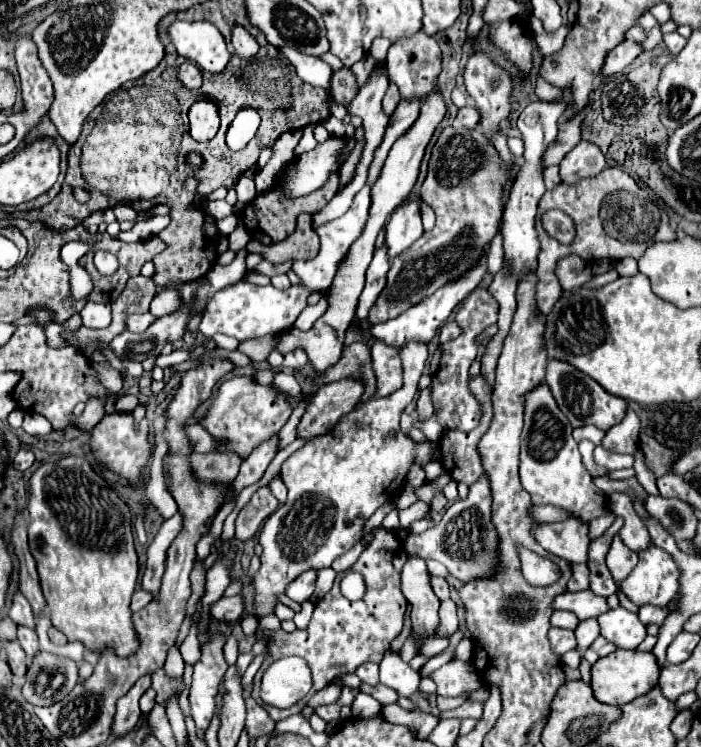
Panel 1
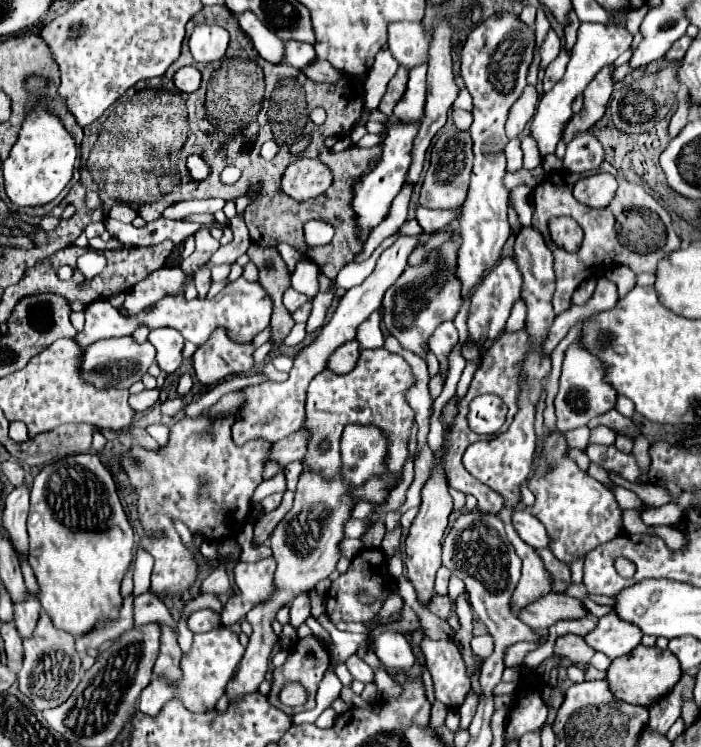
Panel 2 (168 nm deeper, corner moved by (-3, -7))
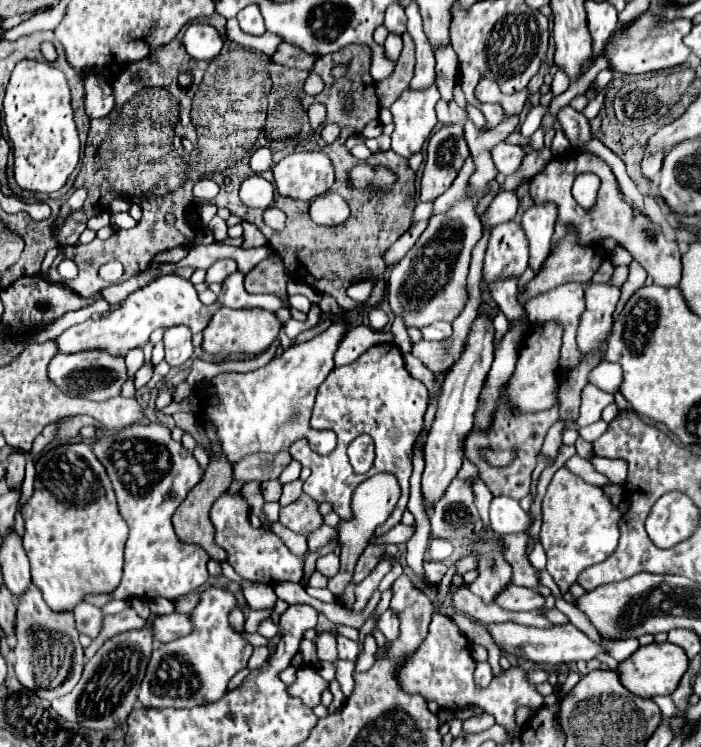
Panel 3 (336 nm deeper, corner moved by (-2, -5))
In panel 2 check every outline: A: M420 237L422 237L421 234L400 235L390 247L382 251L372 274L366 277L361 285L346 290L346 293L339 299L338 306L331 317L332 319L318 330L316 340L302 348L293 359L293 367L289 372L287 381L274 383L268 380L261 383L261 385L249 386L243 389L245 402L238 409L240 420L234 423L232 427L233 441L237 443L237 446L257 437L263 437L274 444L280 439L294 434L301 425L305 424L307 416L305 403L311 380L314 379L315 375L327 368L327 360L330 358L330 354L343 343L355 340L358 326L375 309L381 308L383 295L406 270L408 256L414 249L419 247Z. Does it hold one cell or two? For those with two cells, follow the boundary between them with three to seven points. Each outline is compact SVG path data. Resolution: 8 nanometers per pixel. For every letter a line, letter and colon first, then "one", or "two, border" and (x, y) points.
A: one

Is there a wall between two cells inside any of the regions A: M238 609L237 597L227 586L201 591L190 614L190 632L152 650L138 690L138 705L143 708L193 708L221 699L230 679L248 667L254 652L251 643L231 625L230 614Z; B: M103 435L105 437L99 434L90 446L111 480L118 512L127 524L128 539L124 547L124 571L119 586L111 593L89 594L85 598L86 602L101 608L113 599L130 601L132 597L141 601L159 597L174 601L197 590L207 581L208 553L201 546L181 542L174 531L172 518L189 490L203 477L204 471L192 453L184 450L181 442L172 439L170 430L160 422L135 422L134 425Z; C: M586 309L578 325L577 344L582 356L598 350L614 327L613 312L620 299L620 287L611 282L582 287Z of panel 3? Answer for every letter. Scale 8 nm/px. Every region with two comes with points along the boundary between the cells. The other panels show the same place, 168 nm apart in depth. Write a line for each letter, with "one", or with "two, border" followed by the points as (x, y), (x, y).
A: one
B: one
C: one

